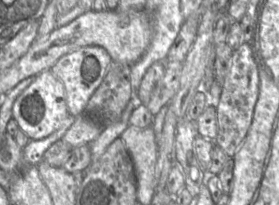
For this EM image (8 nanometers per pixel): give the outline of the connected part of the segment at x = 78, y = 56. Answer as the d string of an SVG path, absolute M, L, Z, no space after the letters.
M86 46L63 55L50 71L63 83L68 112L79 117L106 75L112 59L100 46Z

